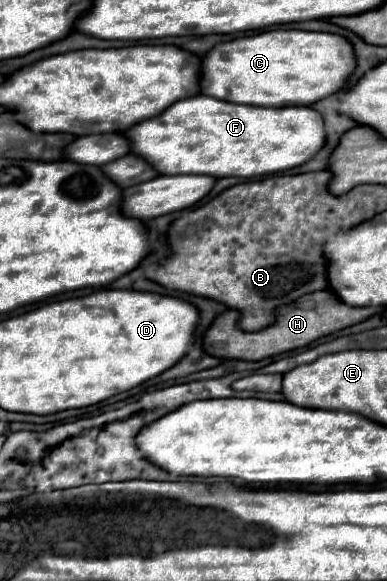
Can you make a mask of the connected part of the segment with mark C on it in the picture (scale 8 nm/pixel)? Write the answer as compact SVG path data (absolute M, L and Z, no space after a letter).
M268 30L218 42L202 56L200 88L204 96L252 106L308 106L334 94L354 72L356 60L346 38L328 32Z

